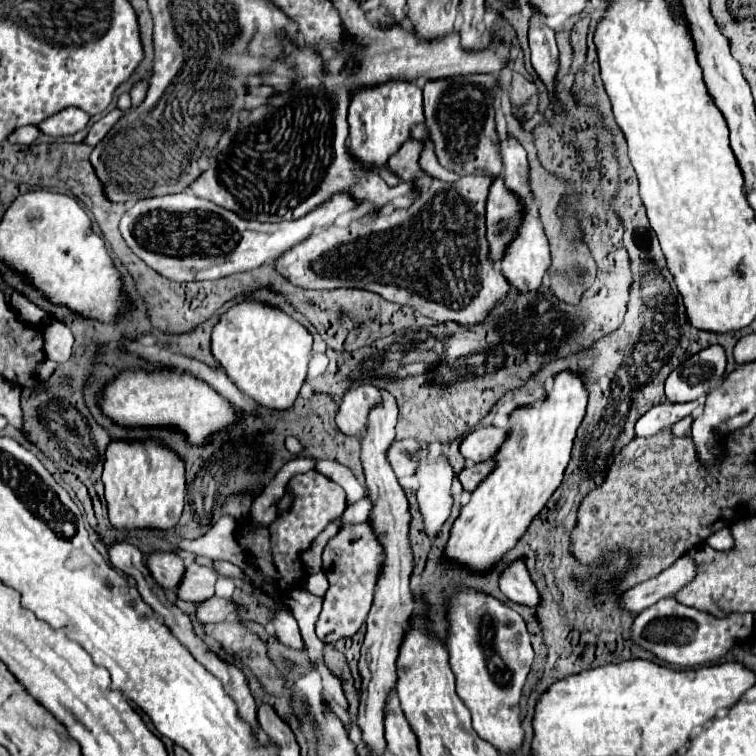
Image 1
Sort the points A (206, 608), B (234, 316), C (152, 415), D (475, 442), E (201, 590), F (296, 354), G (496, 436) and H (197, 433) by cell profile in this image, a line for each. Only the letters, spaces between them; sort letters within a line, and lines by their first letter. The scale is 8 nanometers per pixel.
A
B F
C H
D G
E

